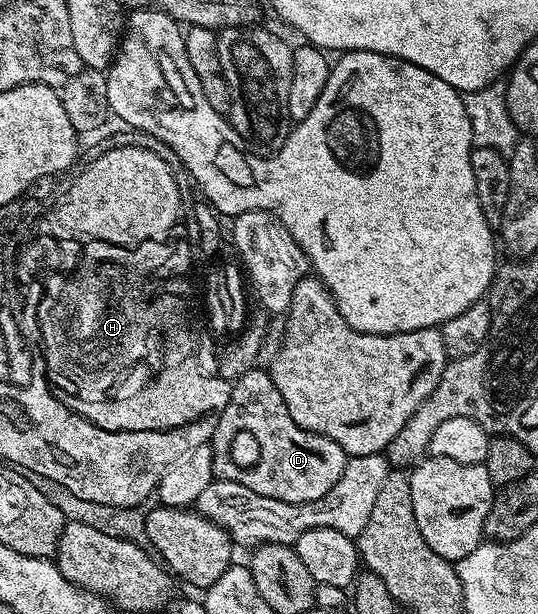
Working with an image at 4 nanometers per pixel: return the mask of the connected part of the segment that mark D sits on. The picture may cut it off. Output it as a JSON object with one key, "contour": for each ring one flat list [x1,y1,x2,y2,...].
{"contour":[[267,370,246,373,232,383,232,392,216,419,210,440,212,469,221,479,238,481,262,497,274,497,287,503,313,503,342,477,349,455,330,437,298,426,282,401]]}

